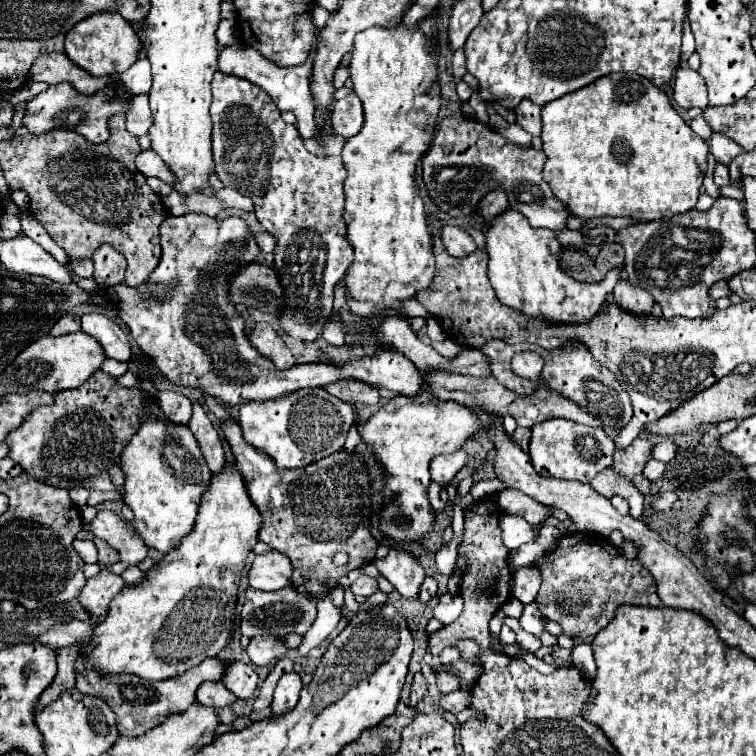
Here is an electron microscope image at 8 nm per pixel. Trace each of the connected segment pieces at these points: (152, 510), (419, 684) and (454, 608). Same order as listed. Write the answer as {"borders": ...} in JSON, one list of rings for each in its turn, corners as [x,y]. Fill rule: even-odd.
{"borders":[[[[145,414],[137,434],[127,442],[121,454],[125,474],[123,502],[133,510],[133,528],[149,548],[161,554],[171,552],[191,532],[203,492],[211,482],[211,470],[201,456],[199,444],[185,424]]],[[[415,674],[413,686],[411,686],[411,706],[417,706],[427,696],[427,682],[423,674]]],[[[455,596],[449,604],[437,604],[437,606],[433,608],[433,616],[439,618],[443,624],[449,624],[449,622],[453,622],[453,620],[459,618],[461,610],[463,610],[461,596]]]]}

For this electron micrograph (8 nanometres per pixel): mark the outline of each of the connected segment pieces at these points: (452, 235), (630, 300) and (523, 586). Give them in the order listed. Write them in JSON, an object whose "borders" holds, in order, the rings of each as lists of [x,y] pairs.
{"borders":[[[[443,226],[441,240],[445,250],[453,256],[469,256],[477,248],[473,238],[463,228],[457,228],[457,226]]],[[[619,280],[613,290],[613,300],[617,300],[617,306],[625,308],[633,316],[651,316],[653,312],[653,296],[647,290],[633,288],[627,280]]],[[[523,566],[517,572],[513,572],[513,596],[519,598],[523,604],[531,604],[535,600],[539,584],[541,574],[531,566]]]]}

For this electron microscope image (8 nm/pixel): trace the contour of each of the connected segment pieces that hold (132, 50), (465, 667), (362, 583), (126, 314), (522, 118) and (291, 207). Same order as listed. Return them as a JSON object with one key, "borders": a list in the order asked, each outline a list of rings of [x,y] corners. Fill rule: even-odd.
{"borders":[[[[93,14],[91,18],[85,18],[85,22],[73,26],[65,38],[65,54],[91,76],[111,76],[125,72],[129,66],[133,66],[133,62],[137,62],[139,50],[139,36],[119,14]]],[[[457,660],[449,666],[437,666],[437,670],[451,670],[451,672],[455,672],[455,674],[459,675],[461,689],[473,685],[475,680],[477,682],[483,671],[481,664],[478,665],[477,662],[472,663],[463,660]]],[[[359,576],[355,582],[353,582],[353,586],[351,586],[351,592],[355,594],[355,596],[371,596],[373,592],[377,592],[379,588],[377,588],[377,580],[375,578],[371,578],[371,576]]],[[[183,214],[183,216],[167,216],[165,222],[161,224],[161,262],[159,266],[151,272],[149,282],[167,282],[173,284],[173,290],[167,292],[165,300],[149,300],[145,294],[137,294],[133,288],[127,284],[117,284],[115,292],[119,298],[117,304],[117,314],[119,318],[129,326],[133,340],[139,344],[139,348],[151,356],[159,368],[159,372],[173,384],[179,386],[189,386],[201,390],[201,394],[213,396],[221,404],[243,404],[245,400],[271,400],[285,396],[289,392],[295,392],[299,388],[309,388],[309,386],[327,386],[337,380],[345,378],[355,378],[365,384],[371,384],[375,388],[387,388],[395,394],[413,398],[421,390],[425,390],[427,380],[423,374],[413,366],[409,358],[405,358],[399,352],[385,350],[377,352],[371,358],[361,358],[353,360],[343,368],[331,366],[331,364],[299,364],[289,370],[277,370],[269,358],[265,358],[257,348],[251,346],[247,334],[245,334],[245,320],[241,314],[235,310],[233,304],[229,304],[227,298],[227,286],[229,278],[233,272],[237,272],[241,266],[253,262],[259,254],[259,248],[255,244],[255,234],[249,230],[249,226],[237,218],[231,216],[227,220],[215,220],[207,214]]],[[[525,100],[515,108],[515,112],[519,126],[523,126],[533,136],[541,134],[541,106]]],[[[215,72],[211,86],[215,172],[225,186],[249,196],[255,202],[257,220],[271,236],[277,238],[273,262],[279,284],[285,292],[285,308],[277,316],[281,332],[301,342],[313,342],[321,336],[331,318],[333,286],[345,276],[349,264],[353,262],[353,248],[345,238],[343,220],[343,182],[347,178],[347,170],[341,156],[315,156],[307,152],[297,128],[283,122],[281,112],[263,88],[221,72]]]]}

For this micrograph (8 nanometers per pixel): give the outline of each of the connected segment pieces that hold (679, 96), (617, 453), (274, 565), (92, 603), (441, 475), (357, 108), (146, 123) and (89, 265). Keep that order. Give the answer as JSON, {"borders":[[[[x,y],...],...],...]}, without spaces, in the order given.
{"borders":[[[[685,62],[679,64],[675,74],[675,86],[673,86],[675,102],[681,108],[705,108],[707,106],[707,86],[705,80],[699,78],[695,70],[691,70]]],[[[635,438],[635,442],[631,442],[625,450],[613,450],[613,464],[611,468],[623,476],[629,478],[635,488],[641,494],[649,494],[649,486],[651,482],[643,476],[643,466],[651,460],[651,452],[653,452],[653,442],[649,438]]],[[[275,550],[259,554],[255,556],[247,578],[251,588],[265,592],[291,586],[291,562],[285,558],[285,554],[279,554]]],[[[99,570],[95,576],[87,578],[87,584],[77,600],[93,618],[105,618],[109,602],[121,592],[123,586],[125,582],[121,576],[109,570]]],[[[457,450],[453,454],[439,454],[431,462],[431,480],[441,486],[447,486],[465,464],[467,464],[467,454],[463,450]]],[[[351,92],[349,96],[337,100],[333,104],[331,118],[333,118],[333,128],[339,136],[351,138],[351,136],[359,134],[359,130],[365,122],[365,116],[363,116],[363,106],[361,106],[361,100],[357,98],[357,94]]],[[[145,94],[133,98],[133,102],[129,104],[129,110],[125,112],[125,120],[127,120],[127,132],[131,132],[137,138],[147,136],[153,122],[151,122],[149,98]]],[[[85,258],[83,260],[69,260],[69,264],[71,264],[73,272],[81,278],[89,278],[93,274],[93,262],[91,260],[85,260]]]]}

